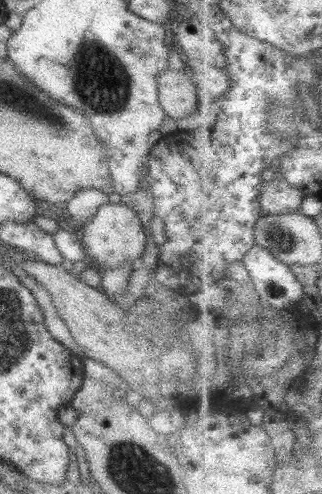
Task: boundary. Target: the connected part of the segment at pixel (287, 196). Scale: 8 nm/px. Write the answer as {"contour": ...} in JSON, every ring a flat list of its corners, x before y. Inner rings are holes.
{"contour":[[280,178,262,183,260,202,266,215,294,213,296,208,303,208,306,194]]}

